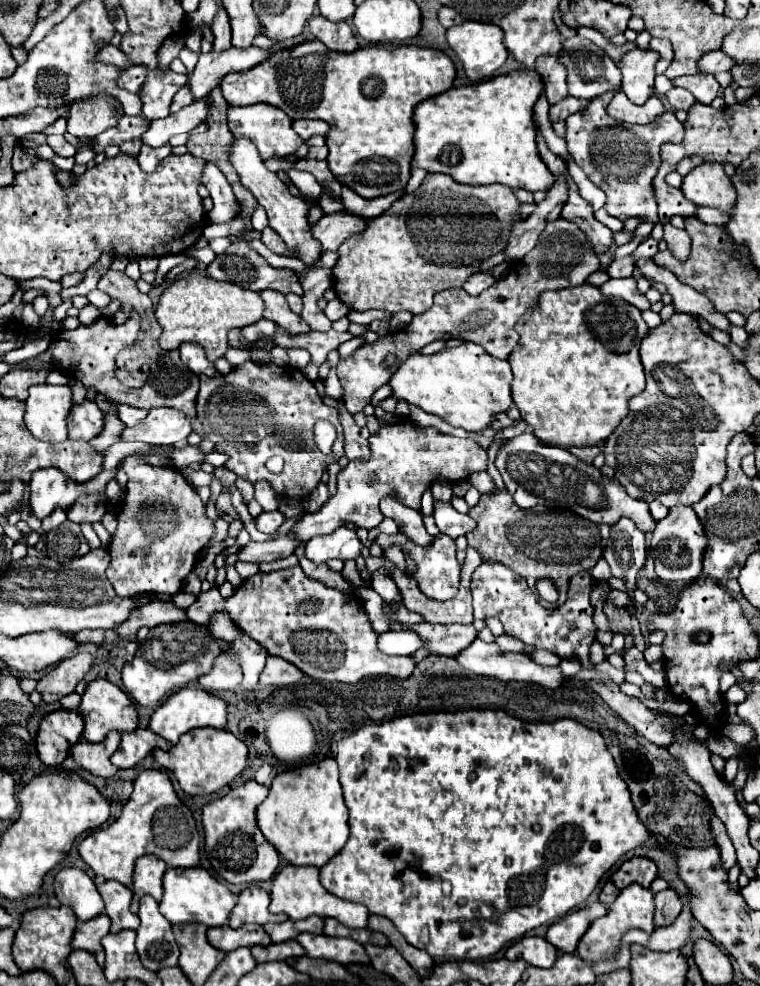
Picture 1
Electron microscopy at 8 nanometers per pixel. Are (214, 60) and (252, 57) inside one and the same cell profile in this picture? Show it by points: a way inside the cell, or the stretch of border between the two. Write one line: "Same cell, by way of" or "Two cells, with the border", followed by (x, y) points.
Same cell, by way of (233, 60)

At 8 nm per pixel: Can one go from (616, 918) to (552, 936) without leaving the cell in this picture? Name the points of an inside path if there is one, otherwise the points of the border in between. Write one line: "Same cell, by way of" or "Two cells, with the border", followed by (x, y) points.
Two cells, with the border (575, 953), (579, 941), (585, 936), (593, 921), (608, 913), (608, 906)

